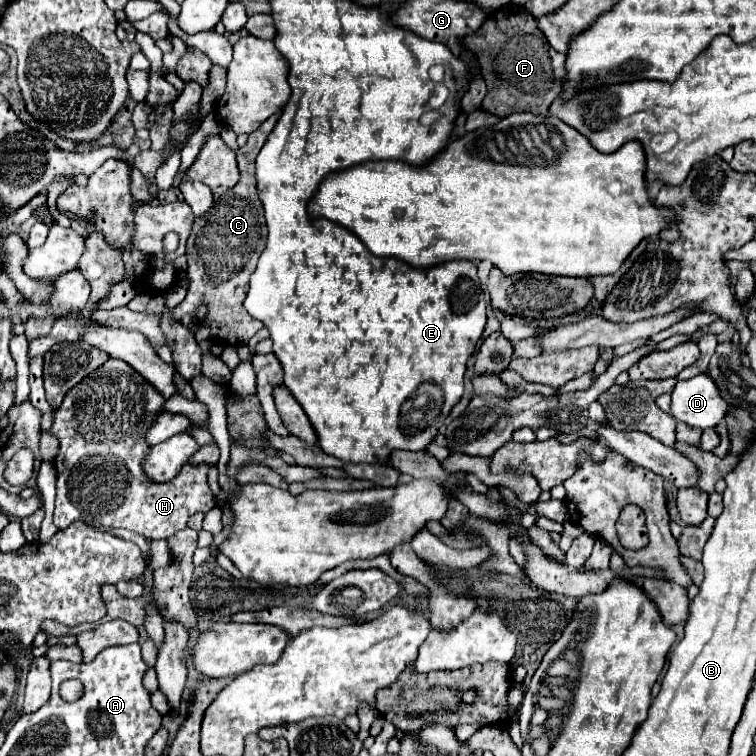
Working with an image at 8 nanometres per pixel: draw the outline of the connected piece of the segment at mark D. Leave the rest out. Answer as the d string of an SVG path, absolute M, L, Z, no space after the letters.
M702 373L686 381L678 381L672 391L670 415L676 421L698 429L716 427L726 415L728 403L720 397L714 381Z

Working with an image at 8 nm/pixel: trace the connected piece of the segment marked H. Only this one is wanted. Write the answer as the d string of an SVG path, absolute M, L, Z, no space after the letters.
M108 359L102 367L92 371L84 377L78 385L74 385L62 405L56 409L56 421L52 425L52 433L60 439L60 451L54 459L54 467L58 471L56 481L56 511L54 511L54 525L58 529L68 527L72 521L86 521L90 525L104 525L104 527L122 527L142 533L148 539L168 539L176 531L186 529L186 521L190 515L202 511L208 513L214 507L214 495L208 487L206 467L192 467L184 465L182 473L168 483L154 483L150 481L140 463L148 445L144 443L144 433L150 423L162 413L164 397L138 373L120 359Z

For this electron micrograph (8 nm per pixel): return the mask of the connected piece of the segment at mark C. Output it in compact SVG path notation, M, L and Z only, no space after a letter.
M278 113L272 115L268 121L264 121L260 129L248 137L246 145L236 151L242 179L226 195L214 201L214 205L202 217L194 219L194 227L186 243L188 275L192 283L186 299L182 301L180 307L172 309L172 313L176 319L182 319L184 313L194 315L194 309L200 303L206 303L210 309L208 325L212 327L212 337L222 343L232 343L232 345L248 343L264 327L260 321L252 319L250 313L246 313L244 299L248 293L248 279L256 269L256 261L264 251L268 237L264 209L256 189L254 161L258 151L266 143L268 135L272 133L276 121L278 121Z

